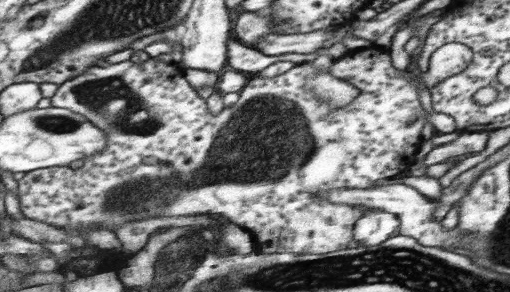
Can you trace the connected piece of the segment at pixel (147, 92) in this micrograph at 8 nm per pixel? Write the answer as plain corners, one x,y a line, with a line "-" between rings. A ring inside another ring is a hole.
450,43
450,44
446,44
446,45
442,45
442,46
441,46
441,48
439,48
439,49
438,49
438,50
437,50
437,51
435,51
435,52
434,52
434,53
433,53
433,55
432,55
432,56
430,56
430,57
429,57
429,68
428,68
428,69
427,69
427,70
426,70
426,71
425,71
425,72
421,72
421,73
419,73
419,74
418,74
418,75
414,75
414,74
413,74
413,73
411,73
411,75
410,75
410,80
409,80
409,81
408,81
408,80
406,80
406,78
405,78
405,76
404,76
404,71
400,71
400,70
397,70
397,69
396,69
396,68
394,68
394,67
392,67
392,65
390,65
390,57
388,57
388,55
386,55
386,53
382,53
382,51
384,51
384,50
383,50
383,49
362,49
362,51
360,51
360,50
356,50
356,51
354,51
354,53
352,53
352,55
346,55
346,57
342,57
342,59
340,59
340,61
336,61
336,63
334,63
334,65
333,65
333,67
332,67
332,68
331,68
331,69
330,69
330,71
332,71
332,73
333,73
333,74
334,74
334,76
336,76
336,77
338,77
338,78
340,78
340,79
342,79
342,80
344,80
344,81
345,81
345,82
349,82
349,84
350,84
350,85
353,85
353,86
354,86
354,88
356,88
356,89
358,89
358,95
357,95
357,96
356,96
356,97
354,97
354,99
353,99
353,100
352,100
352,101
351,101
351,102
350,102
350,103
349,103
349,105
348,105
348,106
345,106
345,107
342,107
342,109
338,109
338,110
332,110
332,109
331,109
331,108
330,108
330,105
329,105
329,103
328,103
328,101
322,101
322,97
318,97
318,93
314,93
314,89
306,89
306,82
308,82
308,80
310,80
310,78
314,78
314,76
316,76
316,74
318,74
318,72
320,72
320,71
318,71
318,69
316,69
316,67
314,67
314,63
313,63
313,62
304,62
304,63
302,63
302,64
300,64
300,65
295,65
295,66
294,66
294,67
293,67
293,68
292,68
292,69
290,69
290,71
287,71
287,72
286,72
286,73
282,73
282,75
278,75
278,77
268,77
268,79
266,79
266,77
257,77
257,76
252,76
252,79
251,79
251,80
250,80
250,83
249,83
249,84
248,84
248,85
246,85
246,89
243,89
243,90
242,90
242,93
240,93
240,94
239,94
239,99
238,99
238,101
237,101
237,102
235,102
235,103
234,103
234,105
232,105
232,106
231,106
231,107
226,107
226,108
225,108
225,109
224,109
224,110
223,110
223,111
222,111
222,112
221,112
221,113
220,113
220,114
219,114
219,115
213,115
213,114
212,114
212,113
211,113
211,112
210,112
210,111
209,111
209,105
208,105
208,101
207,101
207,99
204,99
204,97
202,97
202,96
201,96
201,94
200,94
200,93
198,93
198,91
197,91
197,89
196,89
196,88
195,88
195,87
194,87
194,86
193,86
193,85
192,85
192,84
191,84
191,83
190,83
190,82
189,82
189,81
188,81
188,80
187,80
187,79
186,79
186,76
185,76
185,72
186,72
186,70
184,70
184,69
182,69
182,68
180,68
180,67
178,67
178,65
177,65
177,64
173,64
173,63
171,63
171,62
164,62
164,61
160,61
160,60
158,60
158,59
156,59
156,58
148,58
148,60
145,60
145,61
144,61
144,62
139,62
139,63
134,63
134,61
130,61
130,60
125,60
125,61
123,61
123,62
118,62
118,63
114,63
114,64
108,64
108,65
107,65
107,66
100,66
100,67
98,67
98,66
94,66
94,65
93,65
93,66
92,66
92,67
91,67
91,68
90,68
90,69
88,69
88,70
86,70
86,72
84,72
84,74
82,74
82,75
80,75
80,76
78,76
78,77
75,77
75,78
74,78
74,79
70,79
70,80
68,80
68,81
66,81
66,83
63,83
63,84
62,84
62,85
61,85
61,86
59,86
59,87
58,87
58,88
57,88
57,90
56,90
56,92
55,92
55,94
54,94
54,95
53,95
53,96
52,96
52,97
51,97
51,98
50,98
50,99
51,99
51,105
52,105
52,106
57,106
57,107
58,107
58,108
63,108
63,109
70,109
70,110
71,110
71,111
74,111
74,113
76,113
76,114
79,114
79,115
82,115
82,116
83,116
83,117
84,117
84,118
85,118
85,119
88,119
88,120
89,120
89,121
90,121
90,122
93,122
93,123
94,123
94,125
97,125
97,126
98,126
98,127
100,127
100,129
102,129
102,130
105,130
105,131
106,131
106,137
108,137
108,138
109,138
109,141
110,141
110,143
108,143
108,144
106,144
106,149
105,149
105,151
104,151
104,152
98,152
98,155
94,155
94,156
92,156
92,157
91,157
91,159
84,159
84,160
83,160
83,161
81,161
81,162
80,162
80,163
78,163
78,164
72,164
72,165
70,165
70,166
58,166
58,167
54,167
54,168
44,168
44,169
40,169
40,168
38,168
38,169
35,169
35,170
34,170
34,171
33,171
33,172
28,172
28,173
25,173
25,174
24,174
24,176
23,176
23,177
22,177
22,178
20,178
20,179
19,179
19,180
18,180
18,181
17,181
17,183
18,183
18,196
19,196
19,199
22,199
22,201
19,201
19,204
20,204
20,209
21,209
21,211
22,211
22,213
23,213
23,215
24,215
24,217
26,217
26,218
32,218
32,219
36,219
36,220
38,220
38,221
40,221
40,222
44,222
44,223
47,223
47,224
50,224
50,225
53,225
53,226
59,226
59,227
62,227
62,228
64,228
64,229
66,229
66,230
79,230
79,231
80,231
80,232
83,232
83,231
89,231
89,230
92,230
92,229
94,229
94,228
106,228
106,229
109,229
109,230
114,230
114,229
116,229
116,227
118,227
118,224
124,224
124,222
128,222
128,220
140,220
140,219
142,219
142,218
148,218
148,217
154,217
154,216
189,216
189,215
204,215
204,214
210,214
210,215
220,215
220,216
222,216
222,217
226,217
226,218
227,218
227,219
228,219
228,220
229,220
229,221
230,221
230,222
234,222
234,223
236,223
236,224
238,224
238,225
239,225
239,226
242,226
242,227
243,227
243,228
245,228
245,229
246,229
246,230
249,230
249,231
252,231
252,235
253,235
253,236
254,236
254,240
256,240
256,245
258,245
258,247
257,247
257,248
256,248
256,251
258,251
258,252
260,252
260,253
266,253
266,254
268,254
268,253
294,253
294,254
296,254
296,255
302,255
302,256
306,256
306,255
314,255
314,254
326,254
326,253
333,253
333,252
336,252
336,251
338,251
338,249
340,249
340,250
342,250
342,249
346,249
346,246
347,246
347,245
348,245
348,243
350,243
350,241
352,241
352,239
354,239
354,237
353,237
353,228
354,228
354,225
356,225
356,221
357,221
357,220
358,220
358,219
361,219
361,217
362,217
362,209
361,209
361,206
360,206
360,205
348,205
348,204
346,204
346,205
344,205
344,203
342,203
342,204
336,204
336,203
334,203
334,202
332,202
332,201
327,201
327,200
322,200
322,192
324,192
324,191
326,191
326,190
330,190
330,189
334,189
334,188
348,188
348,189
352,189
352,188
358,188
358,189
364,189
364,188
372,188
372,187
374,187
374,186
376,186
376,185
377,185
377,184
378,184
378,183
380,183
380,182
384,182
384,181
386,181
386,180
388,180
388,177
391,177
391,178
392,178
392,175
396,175
396,173
400,173
400,171
402,171
402,169
404,169
404,167
408,167
408,165
410,165
410,163
412,163
412,159
414,159
414,153
416,153
416,149
418,149
418,141
420,141
420,131
422,131
422,127
424,127
424,119
422,119
422,117
420,117
420,111
422,111
422,109
420,109
420,103
418,103
418,89
417,89
417,87
416,87
416,85
417,85
417,83
419,83
419,82
421,82
421,83
422,83
422,84
423,84
423,85
424,85
424,86
425,86
425,87
426,87
426,88
429,88
429,87
430,87
430,86
432,86
432,85
434,85
434,84
436,84
436,82
440,82
440,80
442,80
442,79
446,79
446,78
447,78
447,77
450,77
450,76
453,76
453,75
456,75
456,74
457,74
457,73
458,73
458,72
460,72
460,71
462,71
462,68
465,68
465,67
466,67
466,66
467,66
467,65
468,65
468,62
470,62
470,60
471,60
471,59
472,59
472,57
471,57
471,50
470,50
470,49
469,49
469,48
468,48
468,47
467,47
467,46
466,46
466,45
465,45
465,44
464,44
464,45
462,45
462,44
460,44
460,43
-
294,163
306,163
306,165
308,165
308,167
304,167
304,165
302,165
302,167
298,167
298,169
290,169
290,167
292,167
292,165
294,165
-
198,185
200,185
200,207
176,207
176,211
174,211
174,213
170,213
170,207
172,207
172,205
174,205
174,199
172,199
172,197
170,197
170,193
168,193
168,191
170,191
170,189
174,189
174,187
176,187
176,186
180,186
180,188
188,188
188,187
198,187
-
160,191
164,191
164,193
168,193
168,195
164,195
164,197
162,197
162,195
158,195
158,193
160,193

